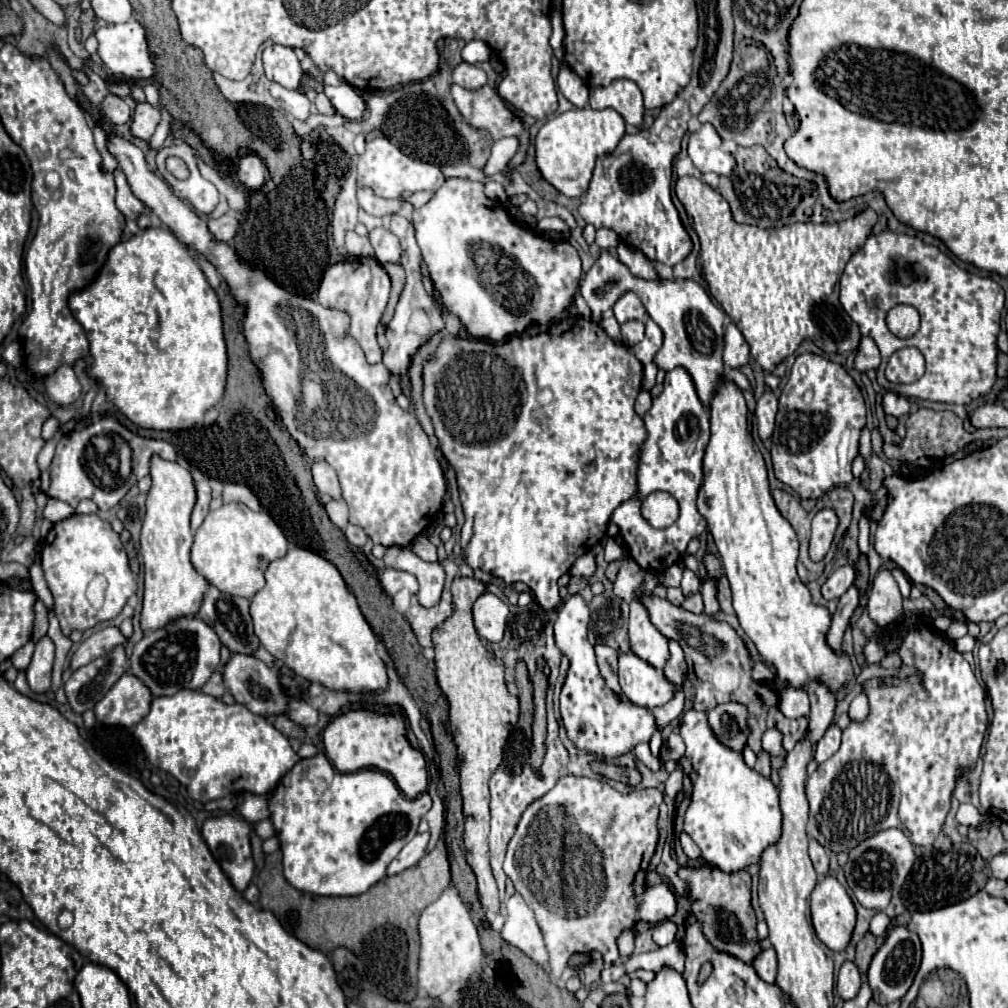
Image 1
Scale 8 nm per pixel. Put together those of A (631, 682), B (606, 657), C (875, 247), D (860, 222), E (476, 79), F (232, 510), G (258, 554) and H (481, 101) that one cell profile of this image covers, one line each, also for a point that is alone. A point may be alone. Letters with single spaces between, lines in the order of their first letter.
A
B
C
D
E
F G
H

